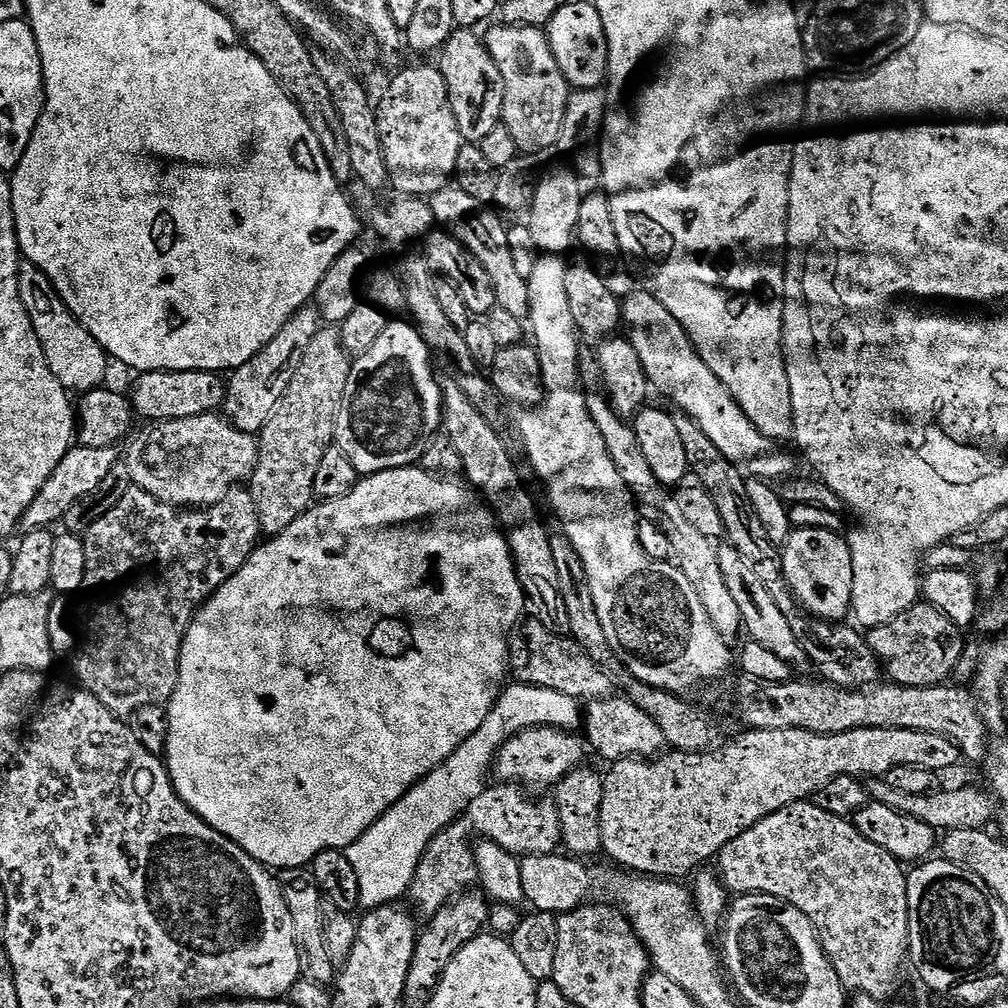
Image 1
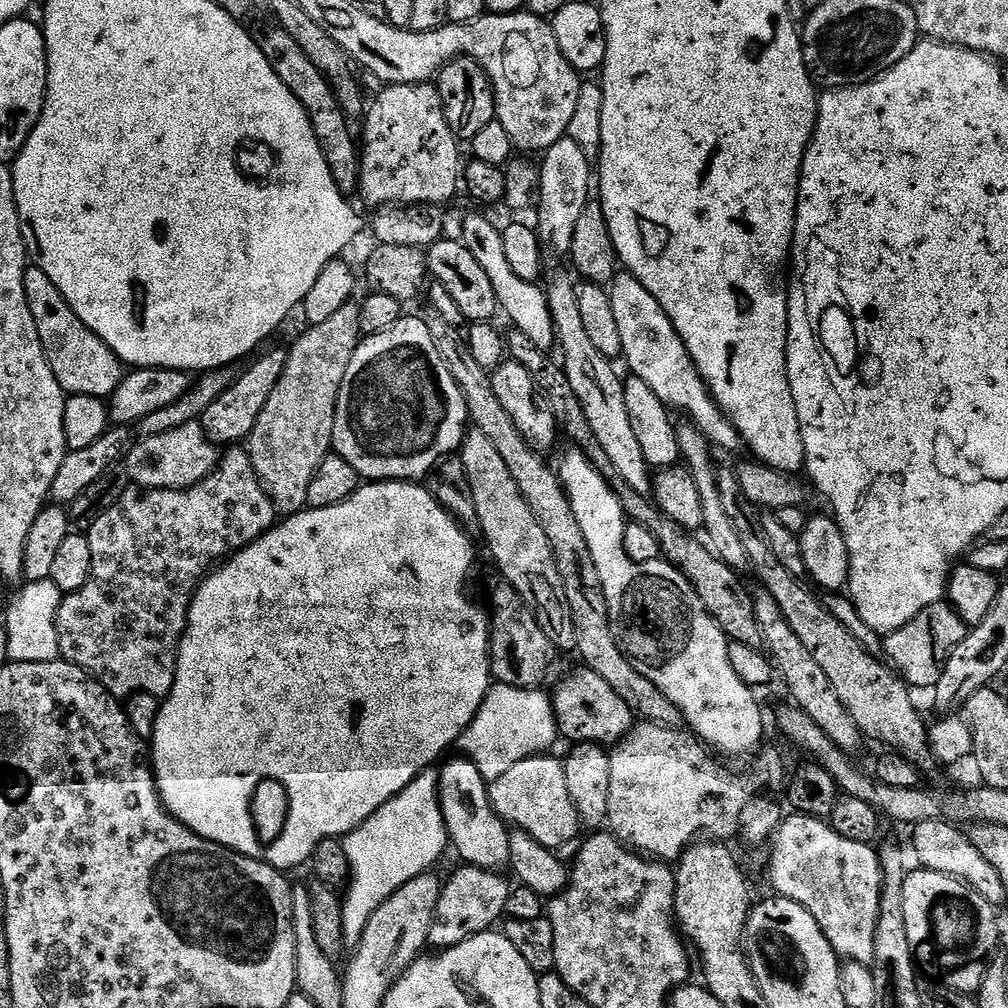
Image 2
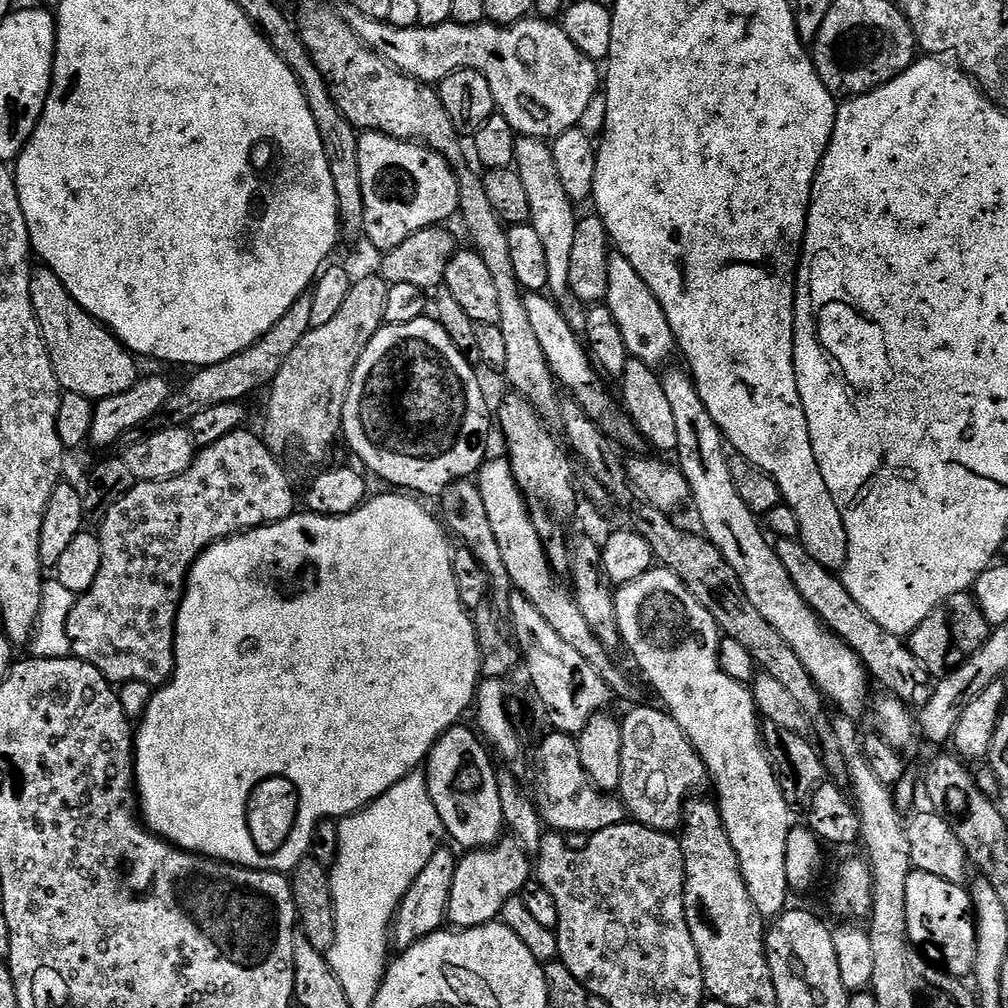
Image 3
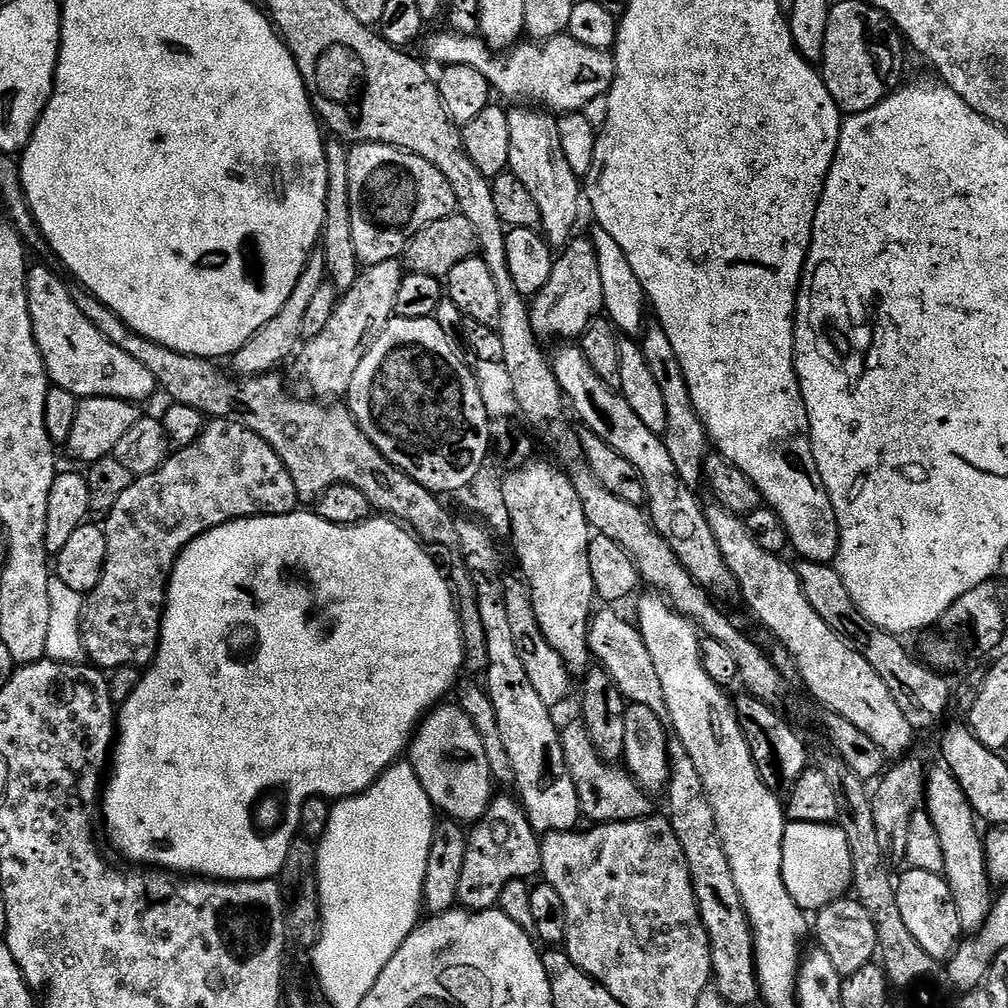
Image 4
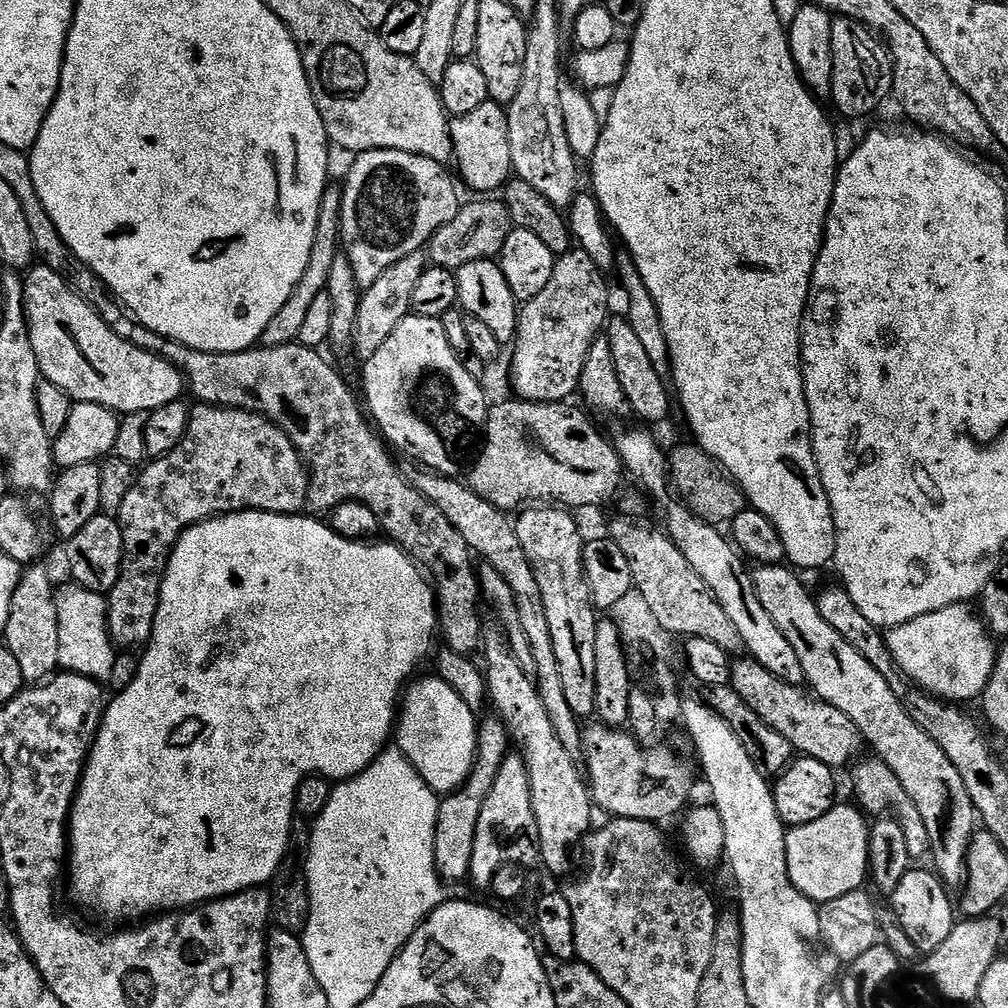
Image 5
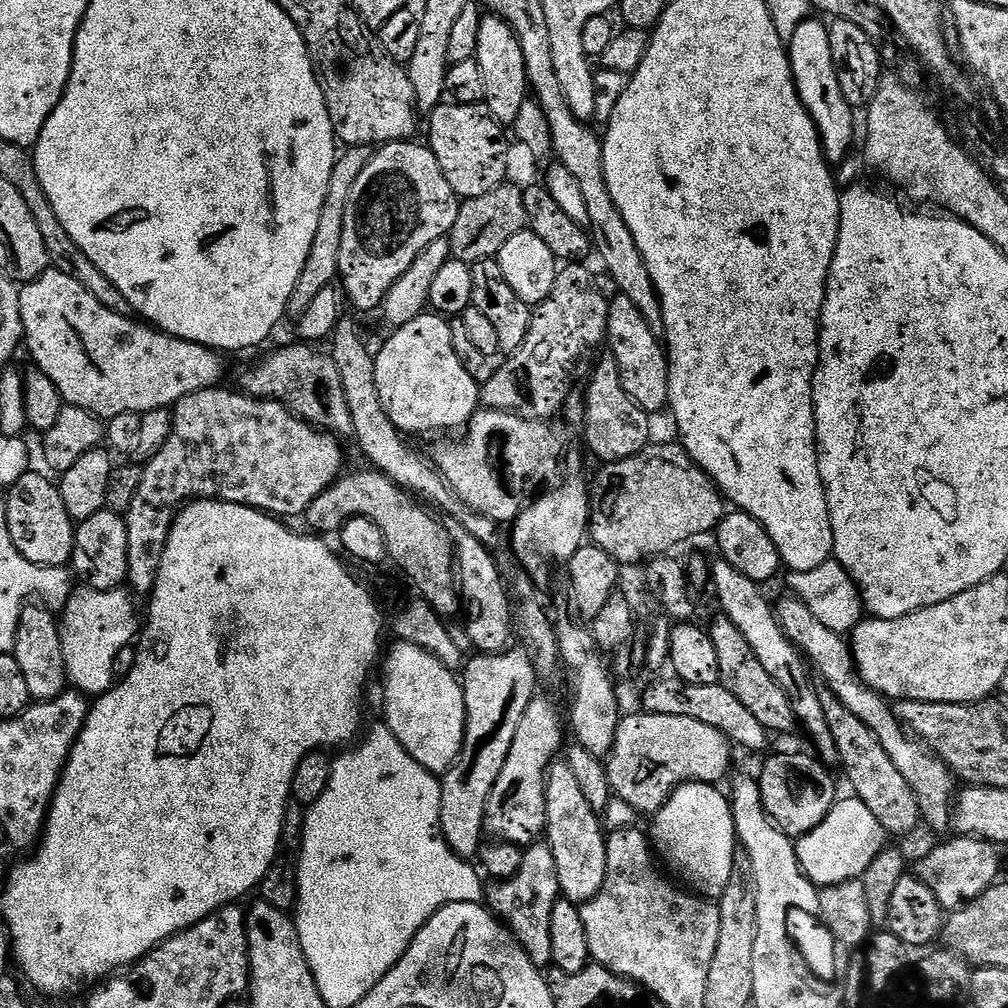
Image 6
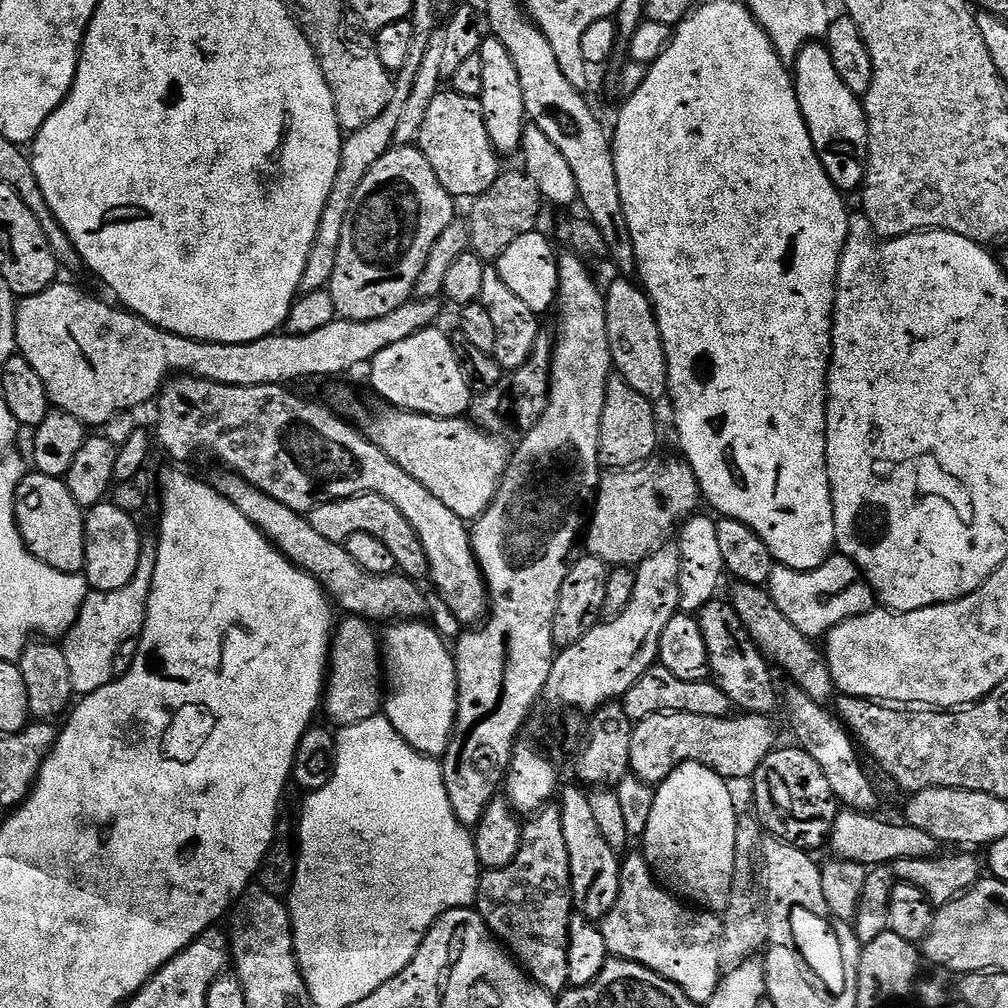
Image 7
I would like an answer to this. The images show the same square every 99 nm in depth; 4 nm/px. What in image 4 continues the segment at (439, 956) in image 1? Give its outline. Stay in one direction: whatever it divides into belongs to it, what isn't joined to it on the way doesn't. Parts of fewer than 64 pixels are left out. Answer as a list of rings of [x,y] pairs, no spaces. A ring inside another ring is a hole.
[[[497,795],[486,814],[471,825],[468,832],[466,862],[462,865],[462,883],[458,886],[459,903],[465,909],[484,912],[499,905],[506,882],[539,877],[542,872],[541,843],[519,799],[515,795]]]

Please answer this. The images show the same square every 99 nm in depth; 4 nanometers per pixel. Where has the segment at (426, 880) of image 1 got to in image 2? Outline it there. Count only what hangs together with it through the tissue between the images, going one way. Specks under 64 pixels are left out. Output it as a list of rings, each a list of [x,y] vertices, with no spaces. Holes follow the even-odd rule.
[[[537,754],[514,762],[502,778],[488,786],[490,802],[505,824],[530,834],[534,842],[553,850],[561,850],[579,832],[582,832],[580,815],[566,788],[566,770],[563,759],[555,760],[552,754]]]

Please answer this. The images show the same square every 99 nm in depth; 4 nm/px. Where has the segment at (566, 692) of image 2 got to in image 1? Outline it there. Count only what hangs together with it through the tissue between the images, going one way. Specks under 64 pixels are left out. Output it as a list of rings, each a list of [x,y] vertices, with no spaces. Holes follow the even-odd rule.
[[[613,694],[607,700],[591,701],[582,716],[582,732],[587,747],[591,751],[593,748],[607,762],[655,758],[666,748],[662,729],[656,725],[654,718],[650,718],[650,714],[645,714],[643,710],[638,710],[632,700],[620,694]]]

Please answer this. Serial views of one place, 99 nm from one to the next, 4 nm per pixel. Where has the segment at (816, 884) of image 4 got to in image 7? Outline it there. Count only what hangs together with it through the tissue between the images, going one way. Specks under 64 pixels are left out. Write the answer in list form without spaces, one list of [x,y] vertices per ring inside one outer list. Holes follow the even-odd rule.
[[[841,811],[836,817],[830,837],[830,848],[836,851],[833,853],[841,860],[856,860],[865,866],[888,866],[893,860],[937,855],[938,841],[930,838],[926,830],[918,830],[907,822],[887,824],[879,820],[878,816],[867,812]]]

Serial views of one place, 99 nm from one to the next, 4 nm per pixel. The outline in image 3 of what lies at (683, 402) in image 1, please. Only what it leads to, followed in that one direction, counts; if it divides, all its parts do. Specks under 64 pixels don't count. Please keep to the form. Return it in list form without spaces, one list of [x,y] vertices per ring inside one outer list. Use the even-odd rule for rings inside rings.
[[[609,251],[608,273],[610,282],[606,303],[610,314],[614,314],[614,322],[618,322],[618,327],[622,330],[622,339],[626,342],[629,357],[646,362],[646,366],[655,369],[667,365],[671,361],[668,359],[672,352],[674,356],[677,351],[676,339],[670,330],[670,322],[666,322],[662,306],[658,306],[658,298],[654,298],[650,286],[642,282],[638,270],[634,270],[634,266],[630,266],[630,262],[618,251]]]

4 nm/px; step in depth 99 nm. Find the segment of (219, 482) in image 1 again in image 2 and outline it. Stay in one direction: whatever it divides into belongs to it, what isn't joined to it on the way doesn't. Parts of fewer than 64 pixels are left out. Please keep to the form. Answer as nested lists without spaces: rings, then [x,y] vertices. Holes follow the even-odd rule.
[[[198,422],[178,426],[178,430],[166,430],[166,434],[154,434],[146,436],[142,440],[136,441],[136,445],[128,451],[126,467],[128,469],[128,478],[133,485],[139,486],[145,490],[154,488],[192,488],[198,482],[202,482],[207,476],[216,469],[220,462],[221,453],[217,445],[206,438],[206,430]]]

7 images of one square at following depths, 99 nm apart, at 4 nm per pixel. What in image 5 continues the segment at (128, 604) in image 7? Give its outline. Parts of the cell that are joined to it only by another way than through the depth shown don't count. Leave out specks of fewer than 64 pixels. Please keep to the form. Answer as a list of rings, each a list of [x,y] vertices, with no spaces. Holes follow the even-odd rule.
[[[68,582],[64,589],[59,589],[56,609],[58,610],[58,658],[60,659],[60,668],[65,672],[82,674],[91,680],[106,682],[110,678],[110,669],[114,667],[118,655],[108,633],[108,605],[104,602],[88,605],[88,599],[90,599],[88,589],[80,587],[75,582]]]

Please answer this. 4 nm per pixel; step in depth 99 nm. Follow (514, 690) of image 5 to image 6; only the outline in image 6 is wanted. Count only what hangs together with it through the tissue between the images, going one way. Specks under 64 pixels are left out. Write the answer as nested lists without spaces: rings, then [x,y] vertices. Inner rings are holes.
[[[566,762],[553,763],[548,770],[546,822],[546,842],[554,854],[554,862],[558,865],[560,895],[577,906],[583,906],[600,893],[606,882],[608,842],[601,817],[586,802],[585,795]]]

